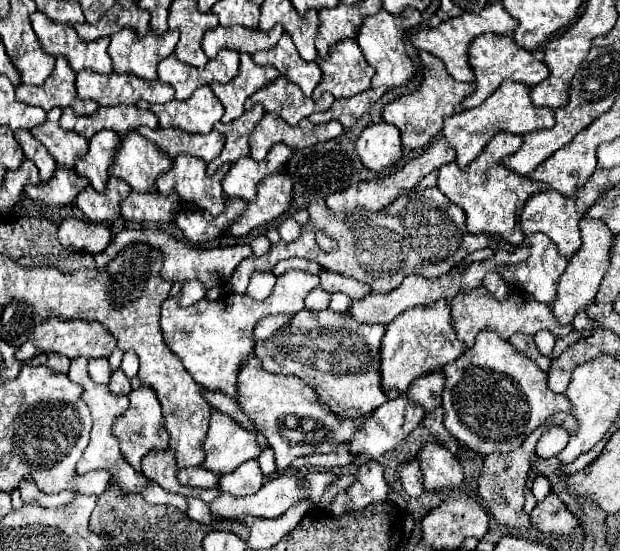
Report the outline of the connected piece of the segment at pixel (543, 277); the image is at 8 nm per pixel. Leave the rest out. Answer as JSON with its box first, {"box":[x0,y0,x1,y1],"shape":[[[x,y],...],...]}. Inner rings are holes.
{"box":[501,233,569,305],"shape":[[[543,233],[531,235],[525,243],[531,247],[529,261],[517,267],[505,267],[501,275],[509,285],[525,289],[539,303],[553,305],[559,277],[565,273],[569,259],[557,255],[557,247],[553,247],[553,241]]]}

